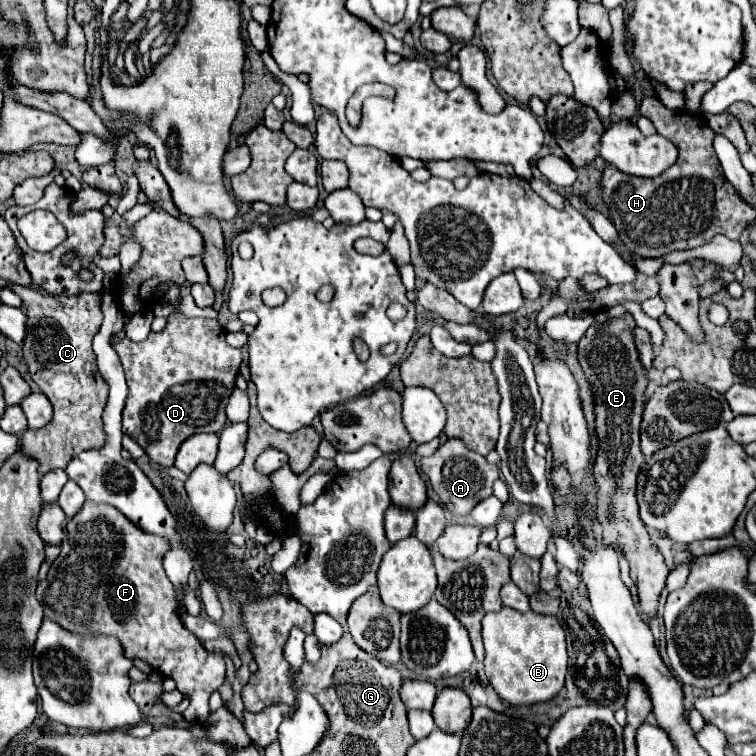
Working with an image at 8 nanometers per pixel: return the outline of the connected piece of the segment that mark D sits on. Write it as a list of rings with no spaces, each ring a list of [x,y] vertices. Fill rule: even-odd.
[[[174,313],[168,317],[166,329],[160,333],[150,333],[146,341],[134,343],[124,337],[112,347],[124,365],[128,383],[128,397],[122,411],[122,431],[136,439],[154,463],[172,467],[178,447],[186,437],[192,433],[220,433],[226,425],[224,407],[242,363],[242,353],[226,343],[226,329],[218,323],[218,319],[190,319]]]

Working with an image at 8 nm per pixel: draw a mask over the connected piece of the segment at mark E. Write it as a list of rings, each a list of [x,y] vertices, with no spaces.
[[[630,313],[606,323],[588,327],[578,341],[578,361],[592,387],[594,413],[596,413],[596,437],[598,451],[592,467],[596,479],[596,521],[602,531],[602,545],[620,551],[628,565],[630,577],[636,581],[640,607],[646,615],[654,615],[658,609],[658,597],[664,589],[668,567],[656,543],[650,539],[644,523],[638,515],[636,503],[636,477],[644,463],[640,451],[640,421],[644,413],[644,391],[648,387],[648,371],[640,363],[636,343],[632,339],[636,321]]]

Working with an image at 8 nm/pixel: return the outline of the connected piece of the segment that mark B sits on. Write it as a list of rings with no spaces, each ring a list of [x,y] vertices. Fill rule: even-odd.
[[[546,591],[534,593],[530,597],[530,609],[528,613],[518,613],[516,609],[502,607],[498,613],[486,613],[482,621],[486,677],[494,691],[514,707],[550,701],[564,687],[568,671],[566,635],[554,617],[558,613],[558,595]]]

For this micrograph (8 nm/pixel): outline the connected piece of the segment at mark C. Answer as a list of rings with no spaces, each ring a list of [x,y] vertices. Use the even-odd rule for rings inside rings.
[[[10,283],[24,299],[28,313],[28,337],[24,339],[24,359],[34,383],[54,405],[54,419],[44,429],[26,429],[20,451],[38,461],[38,473],[66,469],[68,461],[86,449],[98,449],[106,443],[102,411],[108,399],[108,385],[96,369],[92,340],[103,321],[101,296],[84,293],[80,296],[42,295],[38,289]],[[64,375],[66,379],[60,379]]]

